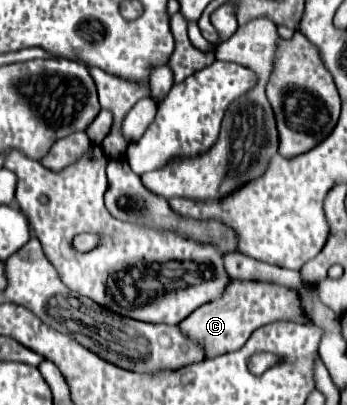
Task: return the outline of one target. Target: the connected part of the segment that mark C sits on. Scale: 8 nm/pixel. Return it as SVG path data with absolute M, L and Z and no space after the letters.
M231 279L219 299L197 307L191 315L187 315L179 323L179 329L191 341L201 343L201 347L205 349L205 357L209 359L209 357L217 357L217 355L241 349L255 329L273 321L309 323L309 319L301 311L297 291L277 283L267 283L267 281Z

